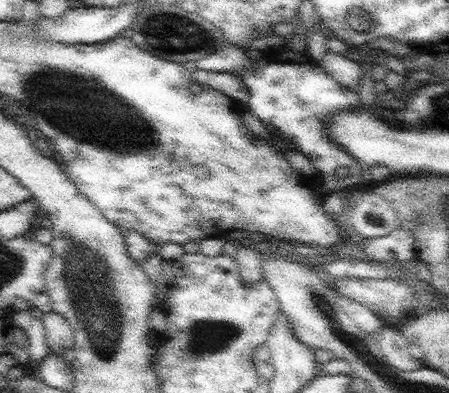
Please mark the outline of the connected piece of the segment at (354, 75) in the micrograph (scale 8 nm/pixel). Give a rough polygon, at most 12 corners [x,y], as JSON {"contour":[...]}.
{"contour":[[328,51],[320,66],[345,88],[359,90],[359,63]]}

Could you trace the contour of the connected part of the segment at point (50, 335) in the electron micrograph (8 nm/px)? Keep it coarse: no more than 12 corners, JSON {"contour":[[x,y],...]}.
{"contour":[[58,312],[42,314],[48,349],[62,355],[74,346],[74,329]]}

